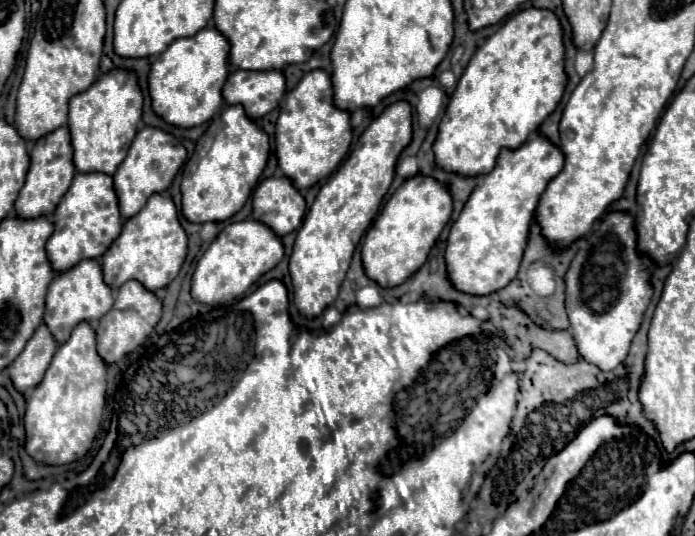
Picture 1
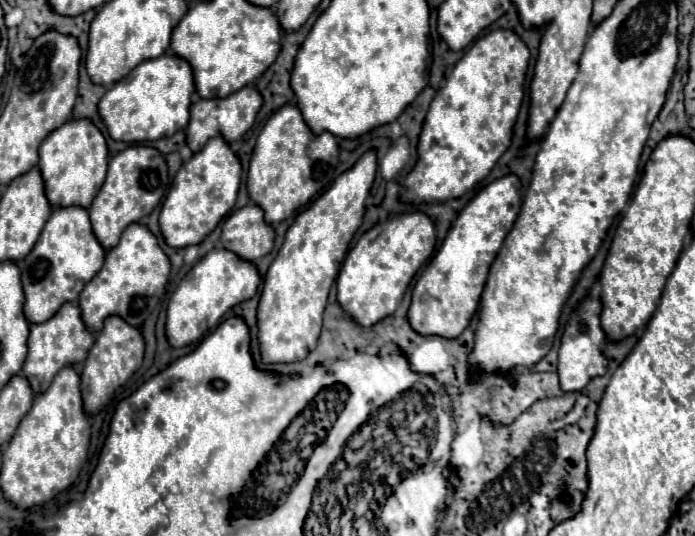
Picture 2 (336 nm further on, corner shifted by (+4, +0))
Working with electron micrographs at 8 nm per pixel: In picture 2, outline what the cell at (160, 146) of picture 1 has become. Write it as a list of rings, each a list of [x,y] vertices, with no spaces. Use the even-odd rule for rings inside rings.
[[[134,144],[134,146],[128,146],[126,150],[118,152],[114,158],[110,158],[106,182],[102,184],[98,196],[94,198],[92,206],[88,208],[90,220],[92,220],[92,230],[94,230],[96,238],[100,240],[100,244],[106,250],[116,246],[124,228],[128,224],[138,222],[144,216],[148,216],[160,204],[166,190],[168,190],[168,166],[166,166],[164,156],[156,148],[144,146],[144,144]]]

